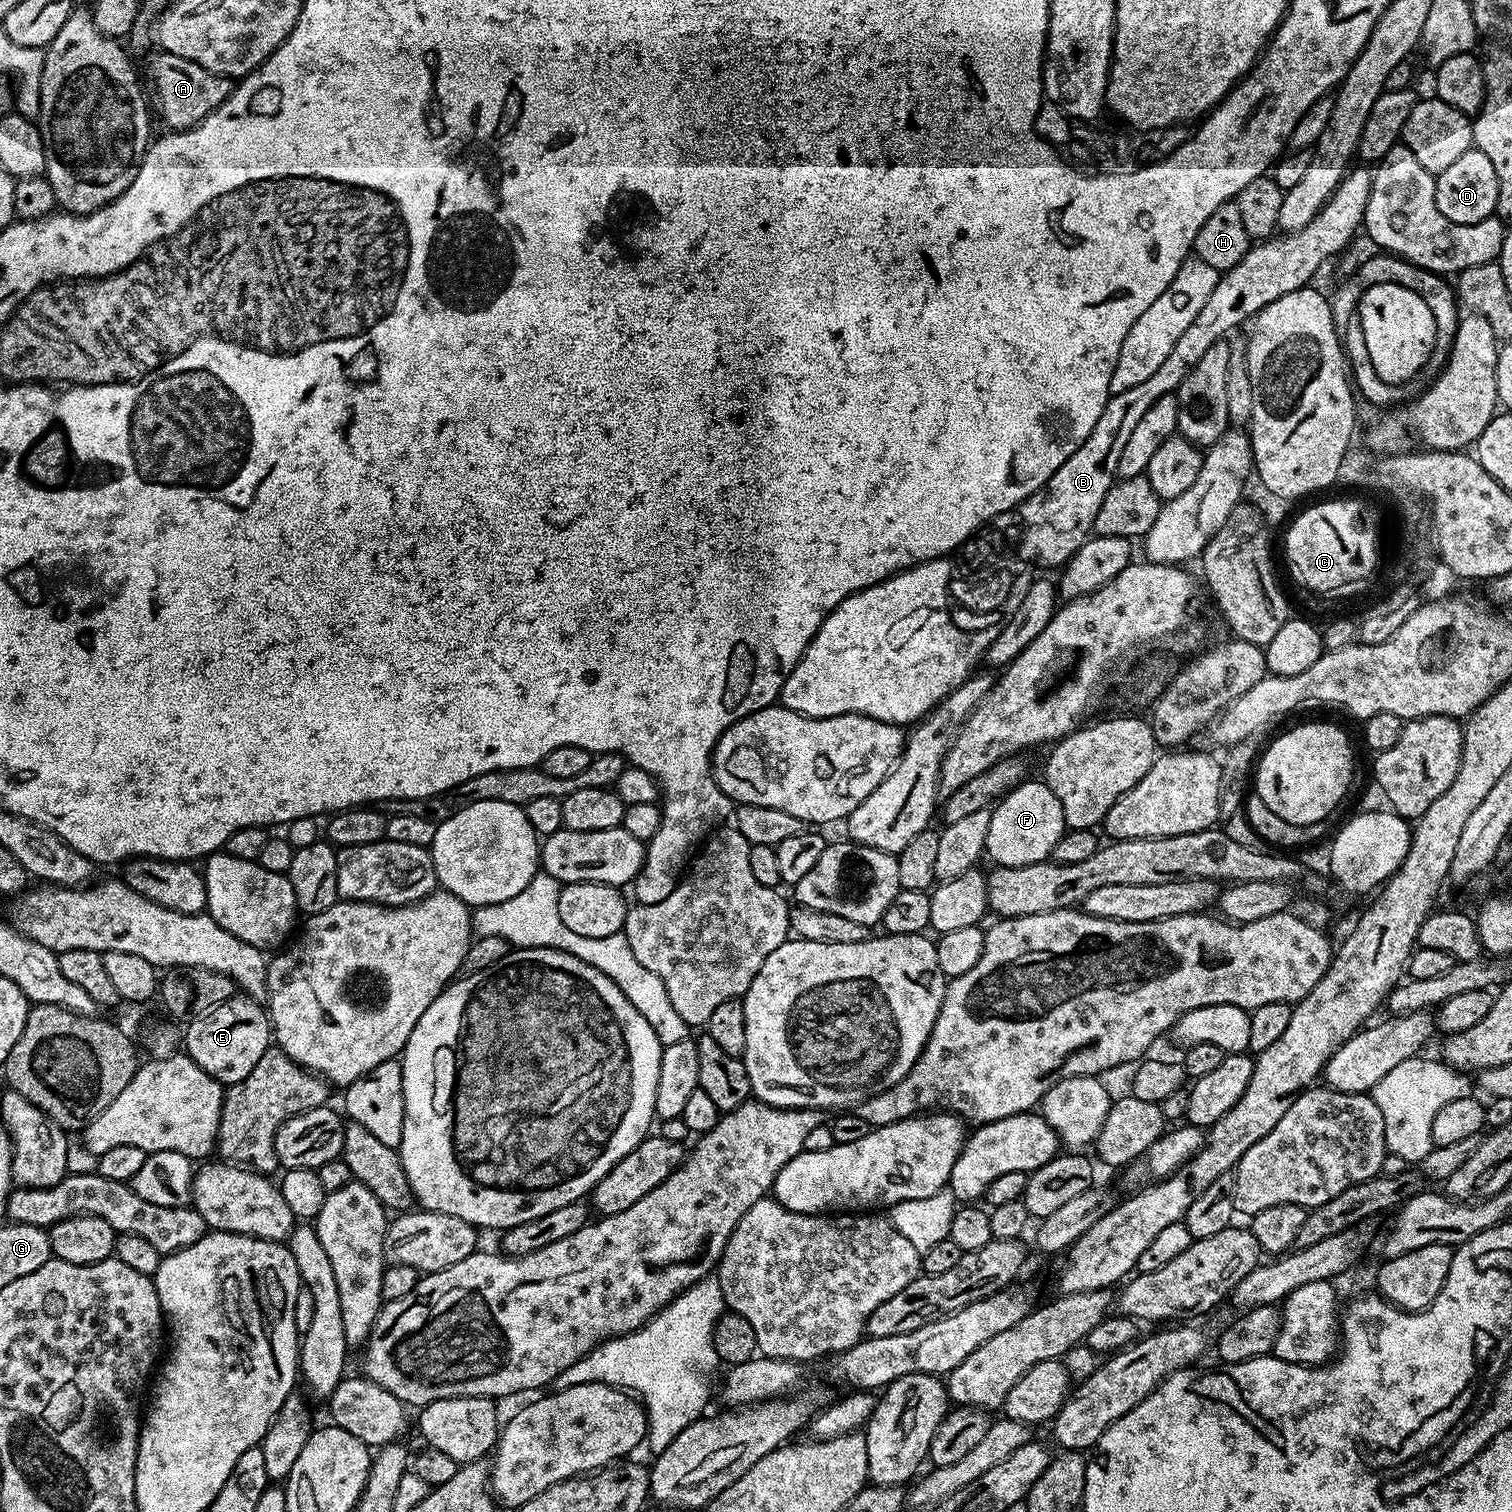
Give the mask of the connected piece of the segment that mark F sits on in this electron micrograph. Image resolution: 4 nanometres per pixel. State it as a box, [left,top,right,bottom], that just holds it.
[984,779,1066,868]

